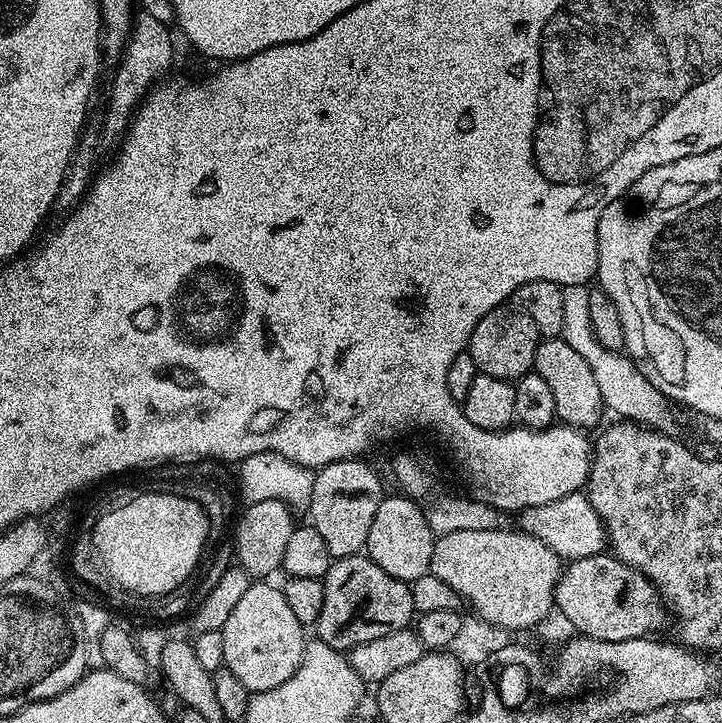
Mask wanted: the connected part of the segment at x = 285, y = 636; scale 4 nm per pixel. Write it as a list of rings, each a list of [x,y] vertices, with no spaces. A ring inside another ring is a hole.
[[[272,582],[249,583],[246,594],[242,594],[238,606],[234,606],[220,629],[224,667],[241,680],[250,694],[274,690],[274,686],[282,686],[292,677],[302,662],[306,643],[305,625],[294,618],[283,591],[268,583]]]

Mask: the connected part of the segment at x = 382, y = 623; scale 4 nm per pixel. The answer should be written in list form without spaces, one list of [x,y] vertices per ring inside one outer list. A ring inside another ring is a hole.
[[[367,554],[355,556],[338,556],[333,559],[324,582],[324,597],[322,598],[322,614],[314,626],[315,635],[326,646],[347,653],[359,644],[374,642],[374,638],[383,638],[385,634],[394,634],[394,630],[402,630],[413,623],[416,607],[412,601],[411,587],[405,581],[394,578],[382,570]]]

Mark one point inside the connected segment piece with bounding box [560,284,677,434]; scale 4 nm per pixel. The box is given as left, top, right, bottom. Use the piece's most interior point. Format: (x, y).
(625, 390)

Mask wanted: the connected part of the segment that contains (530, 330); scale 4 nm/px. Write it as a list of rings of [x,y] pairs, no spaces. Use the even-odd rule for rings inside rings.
[[[501,306],[490,310],[490,314],[474,326],[474,334],[468,339],[466,350],[474,358],[477,373],[515,382],[533,371],[536,345],[541,340],[540,331],[530,318],[526,318],[526,314],[514,306]]]

